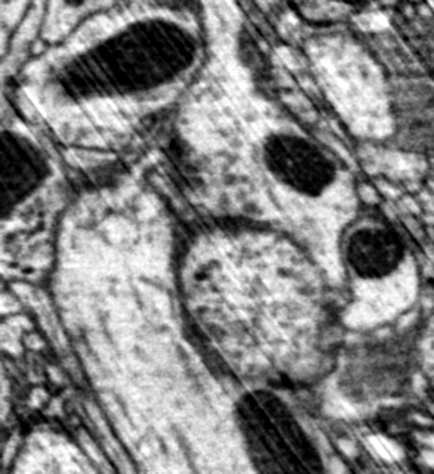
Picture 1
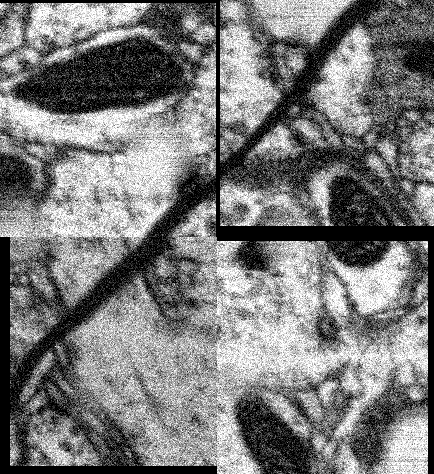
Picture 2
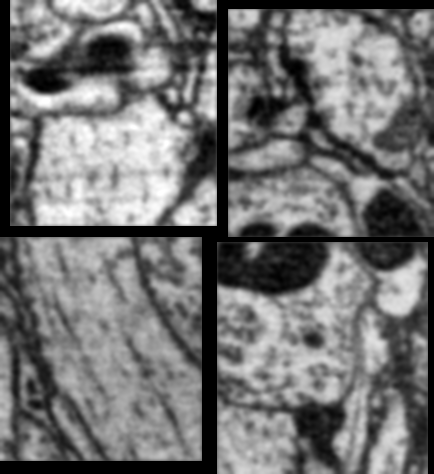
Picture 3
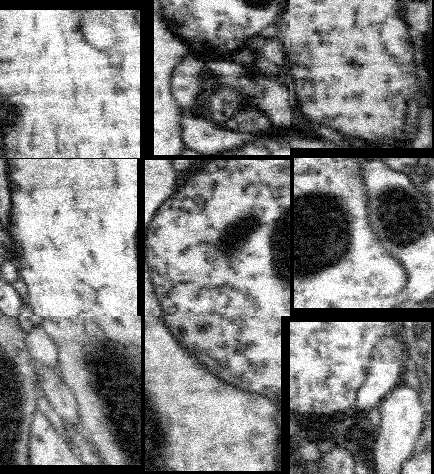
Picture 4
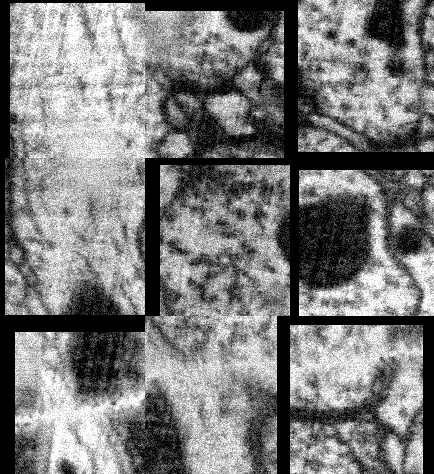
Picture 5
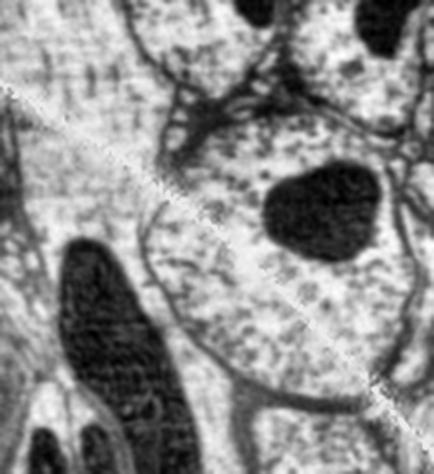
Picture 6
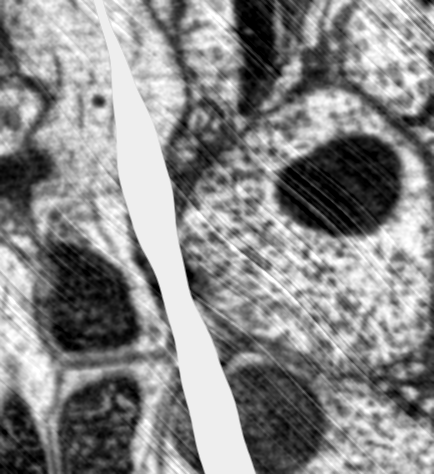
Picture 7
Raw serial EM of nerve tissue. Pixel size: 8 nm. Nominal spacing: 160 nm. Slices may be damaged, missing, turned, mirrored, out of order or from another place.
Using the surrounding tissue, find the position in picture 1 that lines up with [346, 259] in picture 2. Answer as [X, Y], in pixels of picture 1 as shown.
[370, 264]

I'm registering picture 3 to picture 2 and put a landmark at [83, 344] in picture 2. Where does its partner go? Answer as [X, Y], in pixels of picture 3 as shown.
[69, 358]

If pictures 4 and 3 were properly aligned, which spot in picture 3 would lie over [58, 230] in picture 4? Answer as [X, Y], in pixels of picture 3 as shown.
[76, 218]

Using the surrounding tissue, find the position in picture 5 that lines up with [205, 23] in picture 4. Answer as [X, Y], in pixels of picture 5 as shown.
[184, 37]

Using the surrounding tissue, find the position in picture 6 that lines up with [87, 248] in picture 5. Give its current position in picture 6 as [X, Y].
[95, 254]

